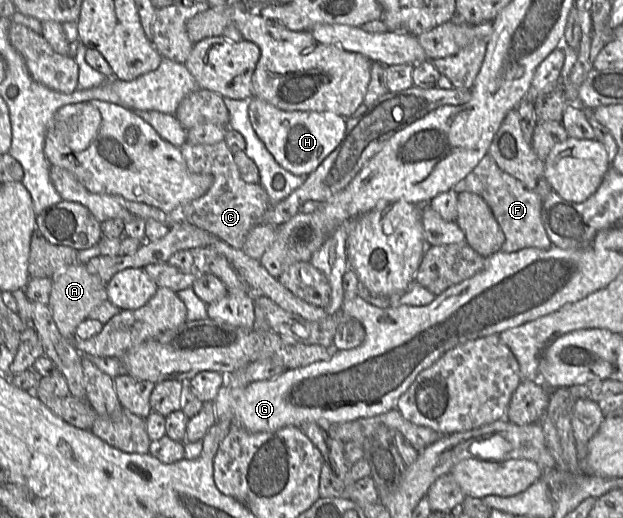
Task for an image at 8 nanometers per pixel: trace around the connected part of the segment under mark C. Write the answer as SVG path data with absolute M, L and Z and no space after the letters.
M224 140L212 145L192 144L186 141L179 149L189 171L197 174L208 173L214 176L214 183L211 188L200 198L184 205L178 212L179 218L182 221L206 230L233 248L242 249L247 234L253 227L262 224L262 217L270 207L266 191L260 183L247 183L242 179L234 161L233 152Z

